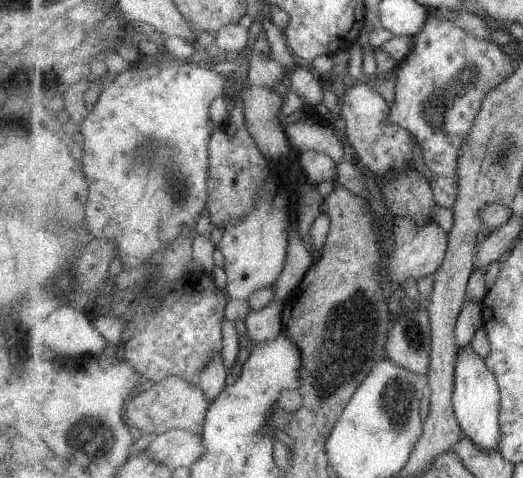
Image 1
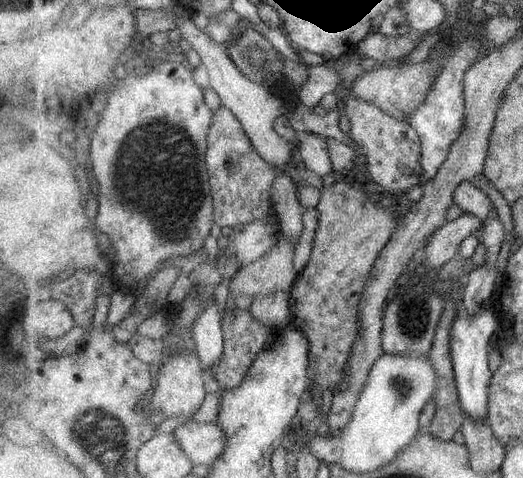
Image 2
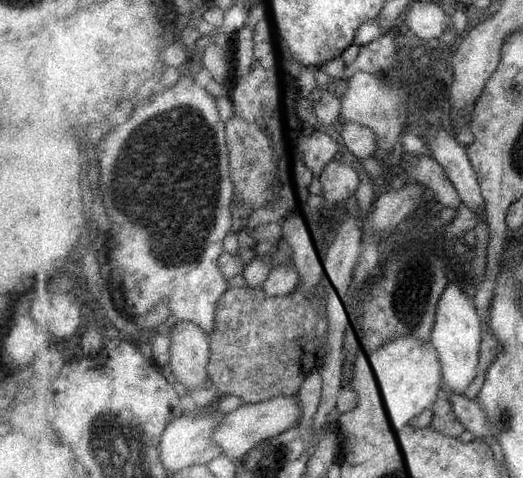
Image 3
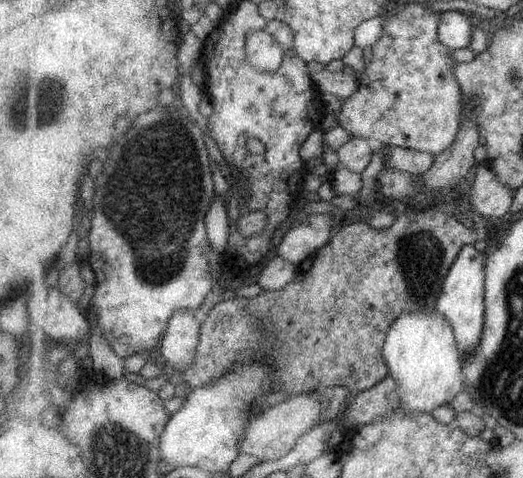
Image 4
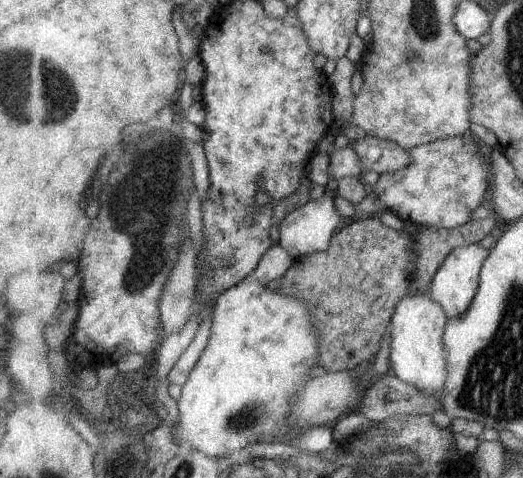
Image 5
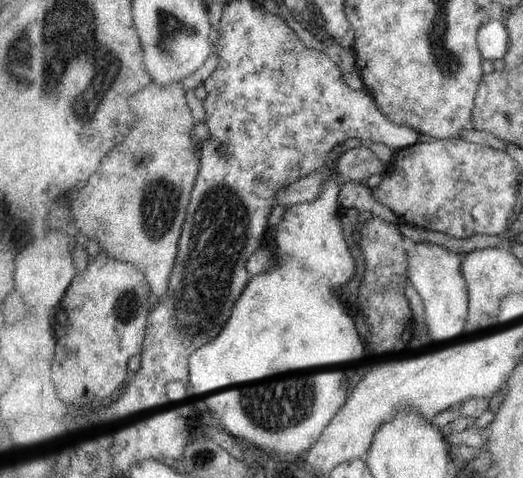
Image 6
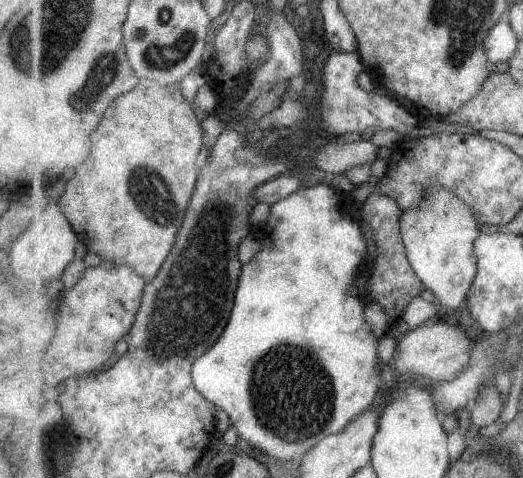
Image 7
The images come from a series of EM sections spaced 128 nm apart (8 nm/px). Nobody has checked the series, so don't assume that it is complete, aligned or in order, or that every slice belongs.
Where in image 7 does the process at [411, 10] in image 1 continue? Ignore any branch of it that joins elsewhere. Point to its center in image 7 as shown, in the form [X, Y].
[502, 43]

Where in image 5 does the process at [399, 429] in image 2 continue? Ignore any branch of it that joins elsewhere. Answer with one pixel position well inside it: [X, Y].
[417, 354]

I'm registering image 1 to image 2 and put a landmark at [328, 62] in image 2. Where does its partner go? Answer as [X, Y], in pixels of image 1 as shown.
[330, 59]

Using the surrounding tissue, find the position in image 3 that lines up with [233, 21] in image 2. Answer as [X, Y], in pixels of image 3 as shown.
[254, 14]

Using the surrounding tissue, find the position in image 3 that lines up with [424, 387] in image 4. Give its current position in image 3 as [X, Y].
[407, 390]

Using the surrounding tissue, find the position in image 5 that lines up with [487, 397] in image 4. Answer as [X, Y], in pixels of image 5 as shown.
[478, 399]

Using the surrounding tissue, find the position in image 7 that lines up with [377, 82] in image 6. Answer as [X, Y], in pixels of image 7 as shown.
[374, 74]

